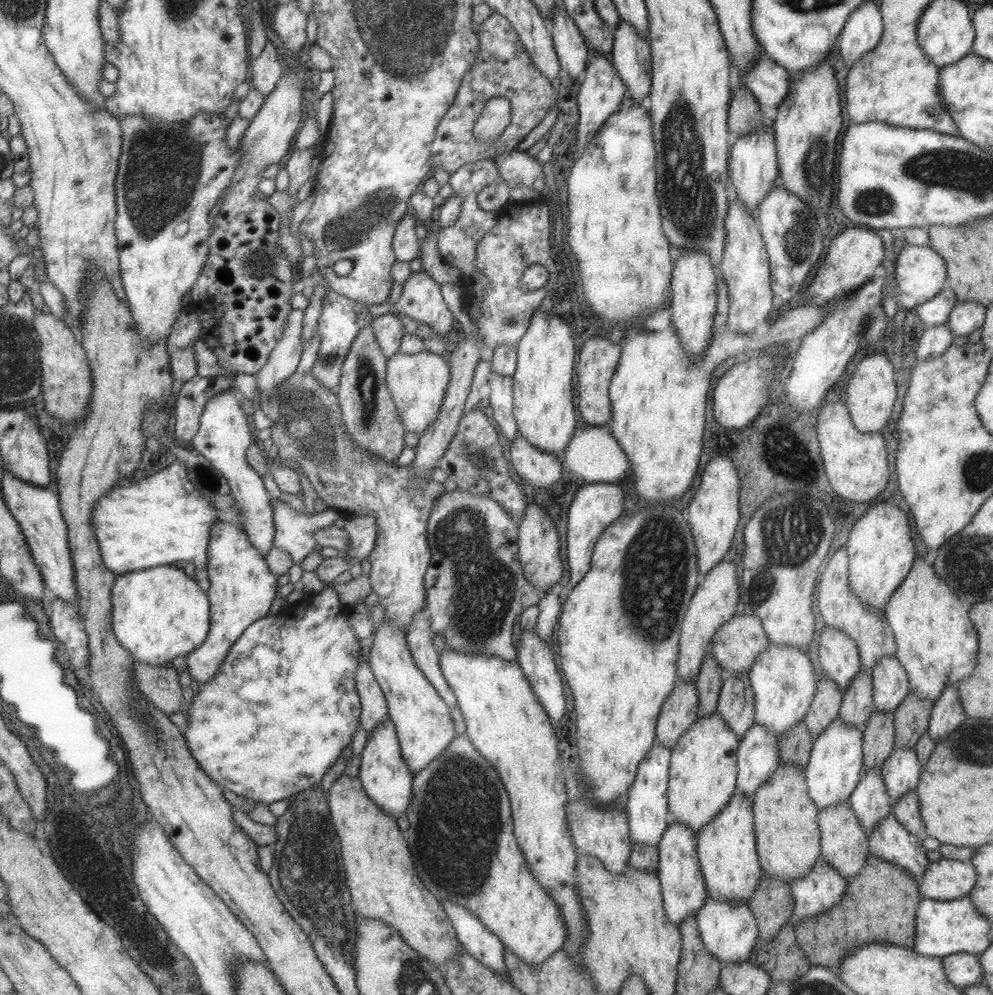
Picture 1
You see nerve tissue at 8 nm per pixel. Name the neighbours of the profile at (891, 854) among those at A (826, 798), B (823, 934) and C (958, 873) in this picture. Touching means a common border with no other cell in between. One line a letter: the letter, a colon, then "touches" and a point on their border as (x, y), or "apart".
A: apart
B: touches (894, 864)
C: touches (923, 870)

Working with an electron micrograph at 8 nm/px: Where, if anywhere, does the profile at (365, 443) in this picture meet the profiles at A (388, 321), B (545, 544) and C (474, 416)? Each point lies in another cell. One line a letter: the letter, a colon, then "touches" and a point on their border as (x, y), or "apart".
A: touches (376, 342)
B: apart
C: apart

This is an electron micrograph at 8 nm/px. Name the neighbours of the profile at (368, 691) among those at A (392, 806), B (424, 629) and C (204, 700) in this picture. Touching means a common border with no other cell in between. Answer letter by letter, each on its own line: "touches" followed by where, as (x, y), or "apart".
A: touches (376, 725)
B: apart
C: touches (355, 689)

